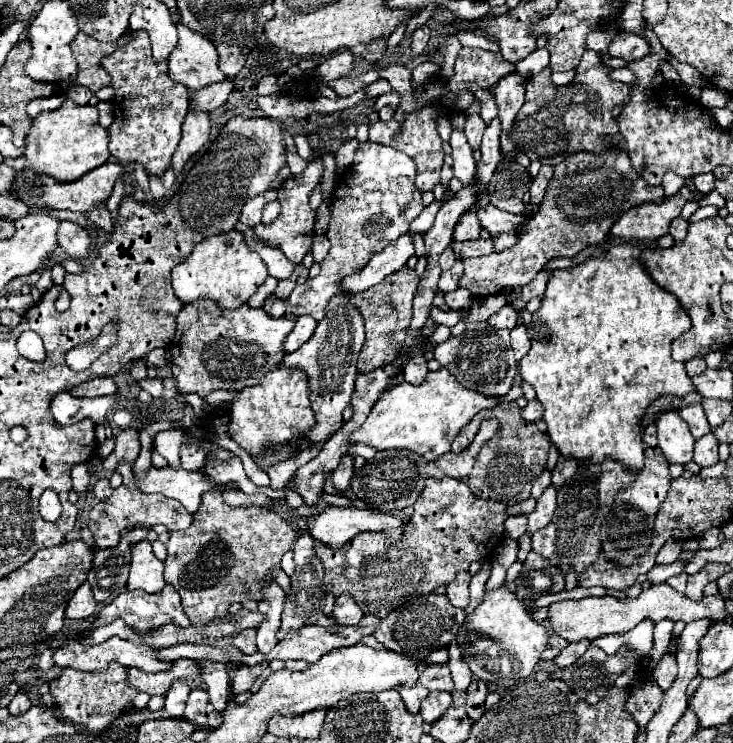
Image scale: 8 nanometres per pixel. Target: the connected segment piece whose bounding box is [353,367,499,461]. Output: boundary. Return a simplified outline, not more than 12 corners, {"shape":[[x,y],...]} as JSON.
{"shape":[[445,367],[389,387],[353,433],[427,461],[499,397]]}

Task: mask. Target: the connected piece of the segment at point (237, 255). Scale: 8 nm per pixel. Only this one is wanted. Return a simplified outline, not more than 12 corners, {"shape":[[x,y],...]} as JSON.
{"shape":[[227,231],[197,243],[173,269],[183,303],[237,309],[267,265]]}

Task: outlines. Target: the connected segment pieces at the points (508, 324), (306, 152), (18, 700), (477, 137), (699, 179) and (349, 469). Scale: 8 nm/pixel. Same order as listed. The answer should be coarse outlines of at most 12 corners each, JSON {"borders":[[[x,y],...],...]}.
{"borders":[[[511,305],[495,313],[489,323],[495,329],[513,329],[517,313]],[[301,133],[293,135],[297,153],[311,159],[311,147]],[[21,689],[9,703],[9,713],[25,713],[33,701]],[[467,115],[465,135],[479,149],[485,127],[481,115]],[[713,173],[693,177],[697,191],[707,195],[713,191]],[[343,455],[331,475],[333,487],[345,491],[353,475],[353,457]]]}

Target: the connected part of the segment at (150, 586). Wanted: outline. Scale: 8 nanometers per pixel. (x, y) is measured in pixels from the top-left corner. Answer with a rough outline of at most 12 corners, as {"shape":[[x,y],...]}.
{"shape":[[151,543],[131,547],[127,589],[159,593],[165,587],[163,561]]}

